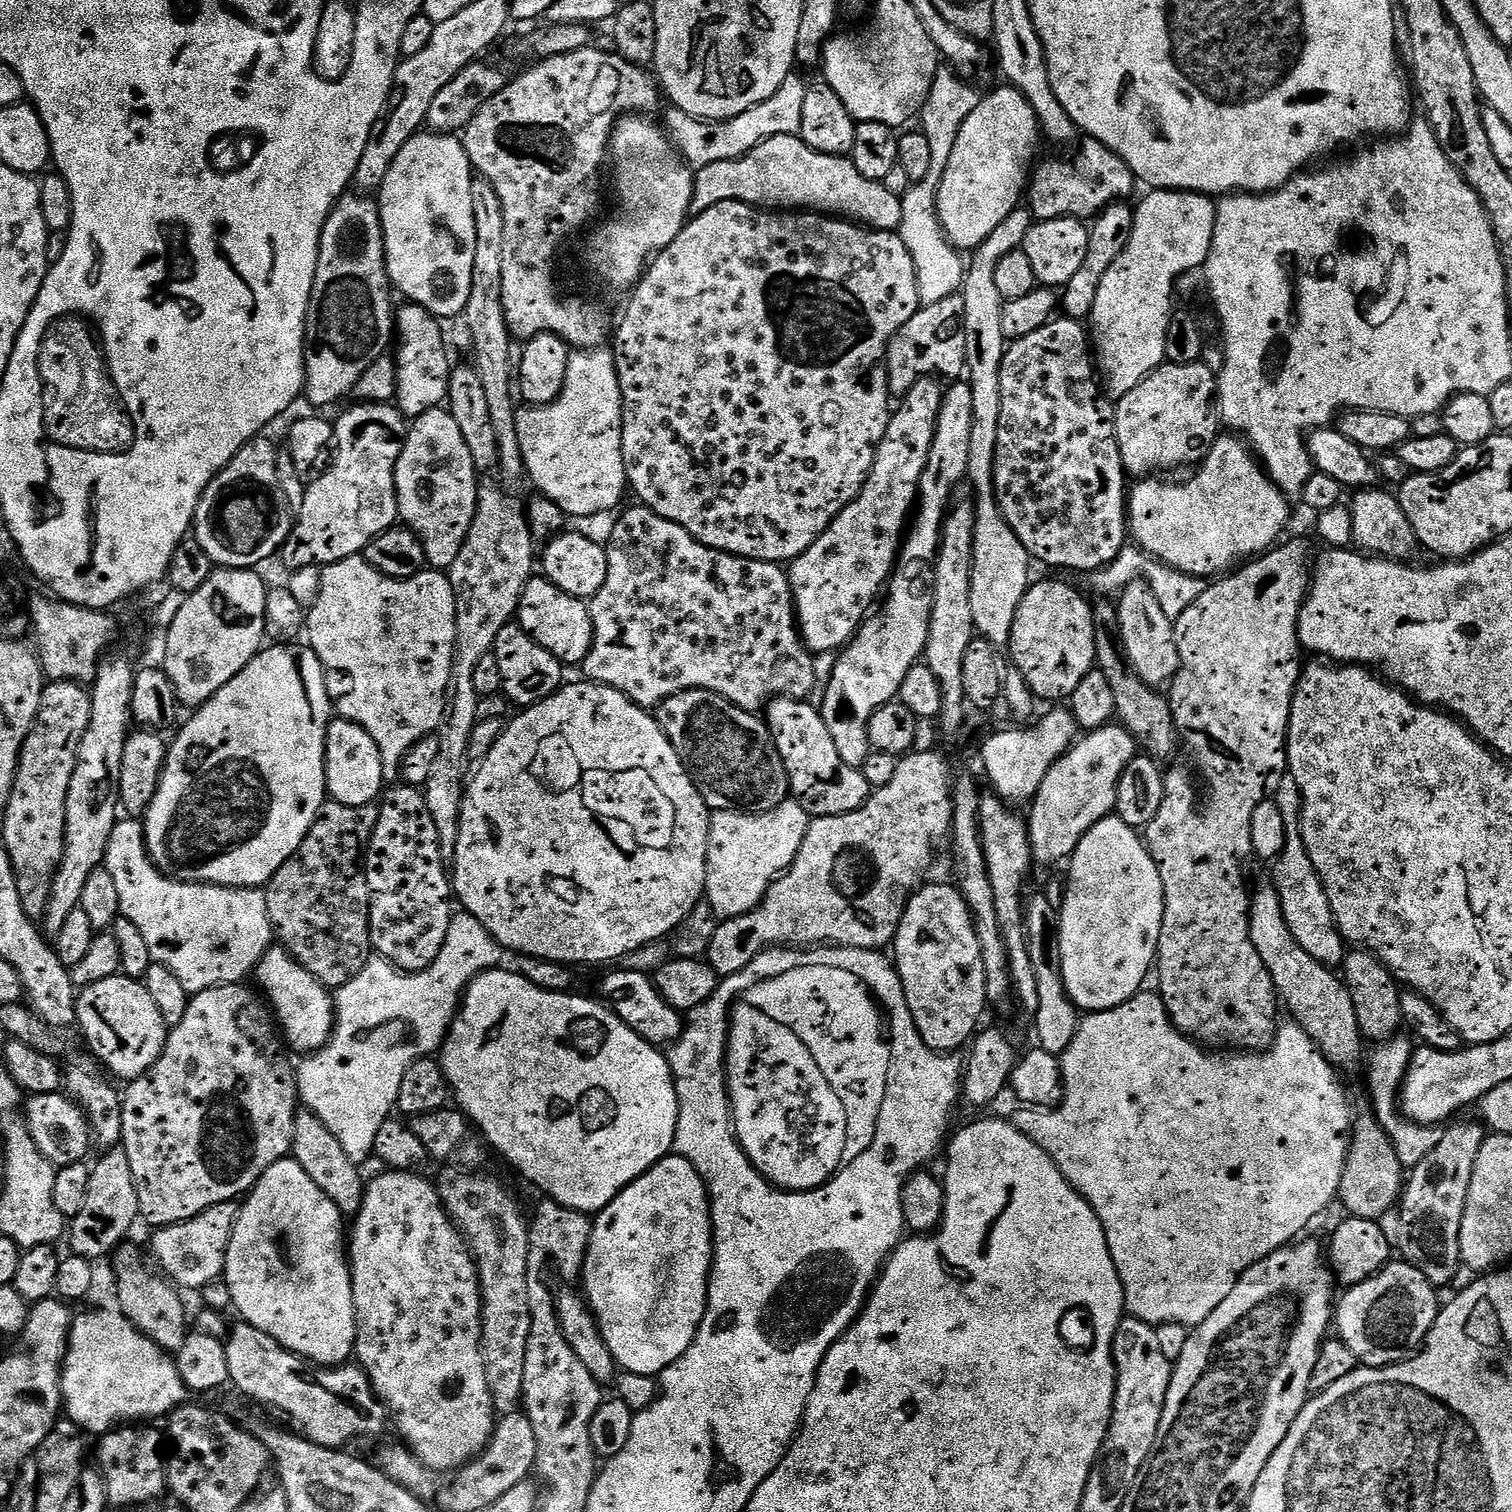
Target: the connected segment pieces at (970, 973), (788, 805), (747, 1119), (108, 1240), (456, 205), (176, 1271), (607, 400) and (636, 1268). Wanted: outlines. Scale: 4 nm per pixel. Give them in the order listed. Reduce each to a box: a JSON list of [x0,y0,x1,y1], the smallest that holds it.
[[894,882,989,1054],[704,798,810,917],[726,1003,848,1194],[66,1146,140,1262],[378,130,474,317],[151,1201,239,1289],[516,346,628,518],[582,1156,713,1378]]

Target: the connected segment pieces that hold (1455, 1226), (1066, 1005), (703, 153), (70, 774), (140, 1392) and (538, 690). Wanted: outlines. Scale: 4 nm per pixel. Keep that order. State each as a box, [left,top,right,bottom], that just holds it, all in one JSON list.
[[1398,1119,1486,1286],[1024,895,1082,1057],[664,72,807,169],[2,680,92,918],[60,1310,190,1434],[494,622,565,710]]

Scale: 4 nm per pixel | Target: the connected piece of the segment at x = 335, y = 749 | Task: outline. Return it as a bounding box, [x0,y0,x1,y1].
[324,719,386,806]

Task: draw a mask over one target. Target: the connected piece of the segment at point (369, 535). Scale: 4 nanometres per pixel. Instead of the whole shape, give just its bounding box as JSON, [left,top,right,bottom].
[282,403,409,570]

